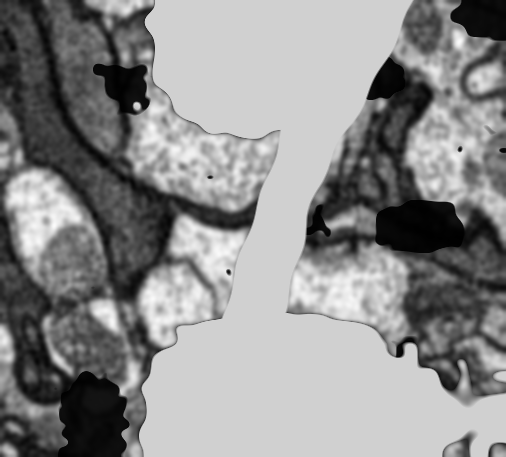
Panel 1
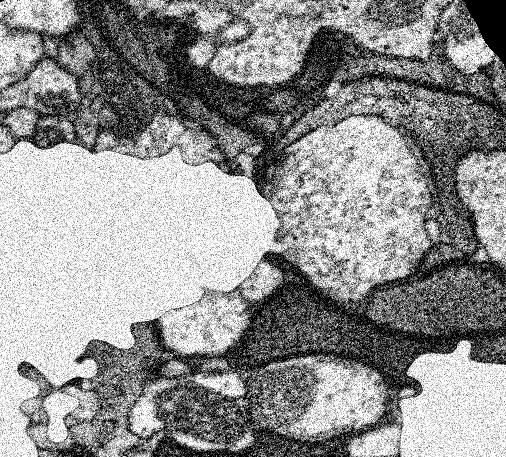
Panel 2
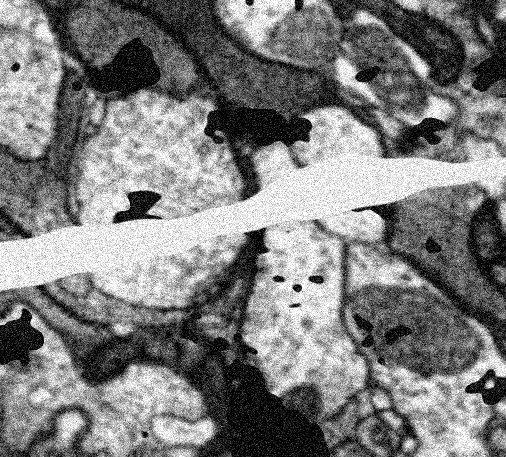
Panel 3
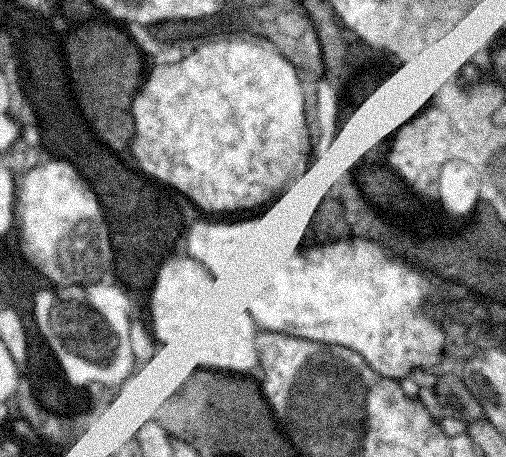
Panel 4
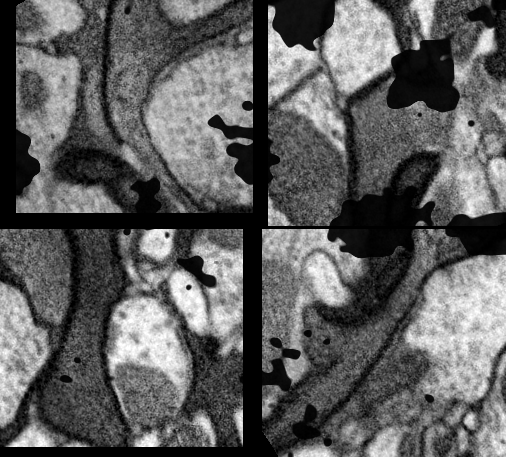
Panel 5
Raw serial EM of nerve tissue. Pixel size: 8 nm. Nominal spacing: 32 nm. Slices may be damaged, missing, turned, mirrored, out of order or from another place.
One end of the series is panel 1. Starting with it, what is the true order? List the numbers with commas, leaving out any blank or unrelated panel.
1, 2, 3, 5, 4

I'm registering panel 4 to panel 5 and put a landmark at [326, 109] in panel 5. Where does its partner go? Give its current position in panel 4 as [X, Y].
[275, 369]

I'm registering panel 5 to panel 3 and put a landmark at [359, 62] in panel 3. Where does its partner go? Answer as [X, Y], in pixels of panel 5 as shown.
[443, 1]

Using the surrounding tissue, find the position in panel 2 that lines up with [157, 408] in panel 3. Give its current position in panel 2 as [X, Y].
[255, 42]

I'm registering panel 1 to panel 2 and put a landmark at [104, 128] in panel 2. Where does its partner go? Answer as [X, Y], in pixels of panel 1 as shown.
[428, 331]

